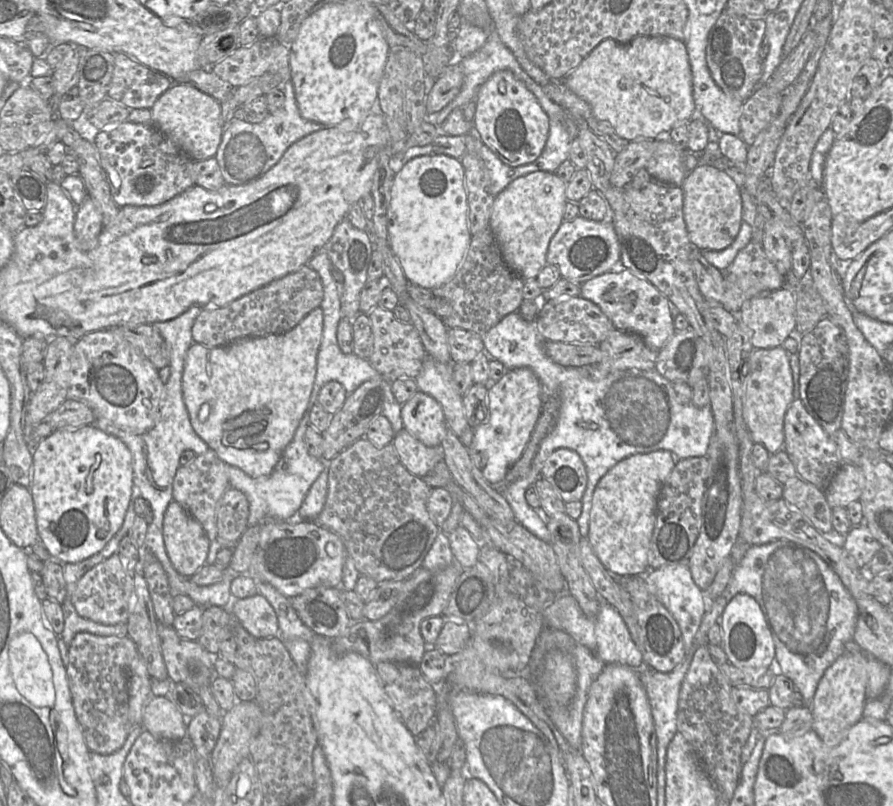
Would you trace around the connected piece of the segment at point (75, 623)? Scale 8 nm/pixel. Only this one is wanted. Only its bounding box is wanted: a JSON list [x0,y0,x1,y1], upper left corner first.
[58,606,127,646]

